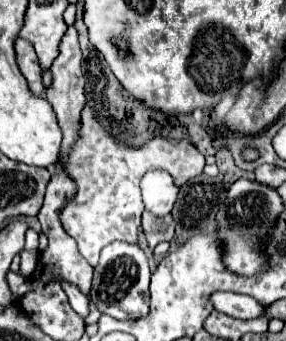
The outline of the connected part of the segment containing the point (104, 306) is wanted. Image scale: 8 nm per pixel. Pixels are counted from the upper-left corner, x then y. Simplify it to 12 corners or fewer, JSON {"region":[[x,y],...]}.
{"region":[[113,242],[95,268],[101,314],[149,310],[149,264],[139,246]]}

